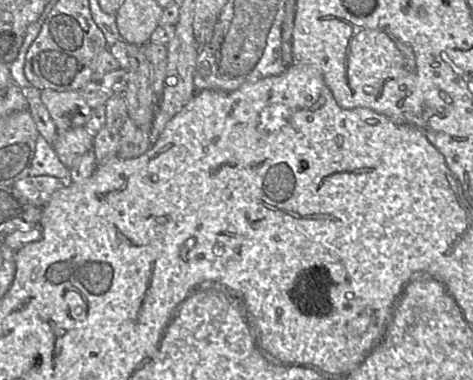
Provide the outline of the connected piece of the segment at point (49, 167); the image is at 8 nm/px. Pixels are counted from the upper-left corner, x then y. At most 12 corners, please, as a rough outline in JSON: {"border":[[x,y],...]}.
{"border":[[37,138],[29,176],[49,175],[70,181],[53,146]]}

